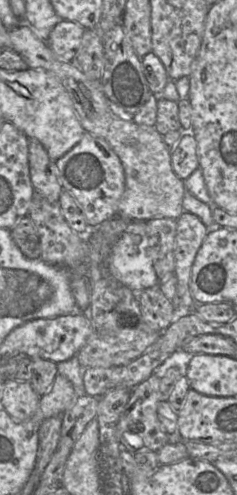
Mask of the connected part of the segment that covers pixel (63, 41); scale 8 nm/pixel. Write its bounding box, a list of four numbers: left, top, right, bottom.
[47,20,85,62]

